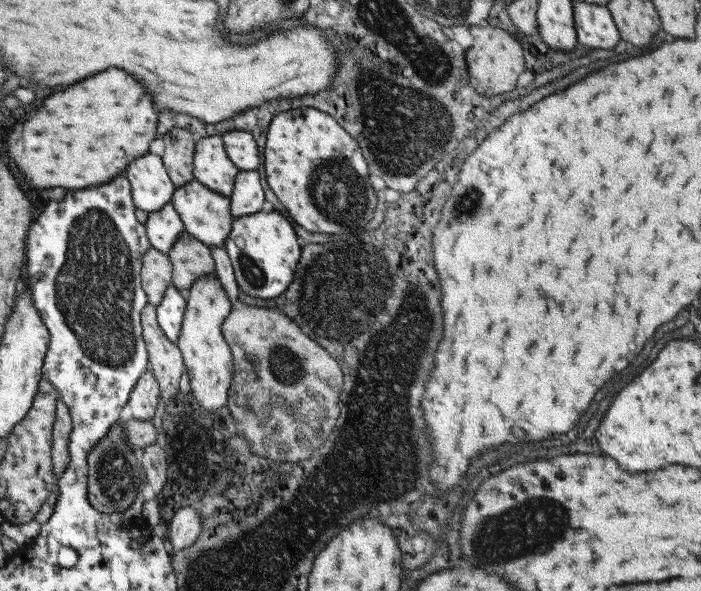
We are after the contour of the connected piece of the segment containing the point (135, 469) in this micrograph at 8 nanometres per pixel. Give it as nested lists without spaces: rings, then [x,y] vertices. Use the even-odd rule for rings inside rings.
[[[118,420],[88,453],[88,500],[92,507],[102,514],[124,512],[134,502],[140,486],[142,481],[140,480],[139,455],[128,445]]]

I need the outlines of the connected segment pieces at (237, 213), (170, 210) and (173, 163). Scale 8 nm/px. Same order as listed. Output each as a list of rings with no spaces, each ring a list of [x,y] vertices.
[[[240,171],[234,180],[230,197],[230,210],[234,218],[262,211],[265,194],[262,189],[261,171]]]
[[[172,201],[157,212],[150,213],[144,226],[151,247],[163,253],[170,251],[178,236],[185,232],[184,222],[174,209]]]
[[[174,128],[164,138],[162,162],[176,187],[194,180],[194,152],[197,140],[186,129]]]

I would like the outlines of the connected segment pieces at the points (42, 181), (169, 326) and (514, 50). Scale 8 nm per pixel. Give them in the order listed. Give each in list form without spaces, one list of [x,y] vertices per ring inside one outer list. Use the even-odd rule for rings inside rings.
[[[108,68],[106,72],[82,80],[64,92],[56,92],[42,100],[36,112],[26,114],[8,132],[8,152],[22,170],[24,178],[42,188],[62,186],[68,190],[80,190],[96,184],[108,184],[128,168],[134,158],[148,154],[150,142],[158,138],[158,114],[154,110],[148,90],[120,68]]]
[[[172,285],[166,289],[162,302],[156,307],[157,321],[164,335],[178,344],[186,310],[186,295]]]
[[[486,22],[468,29],[474,37],[474,44],[468,48],[465,56],[474,90],[482,96],[498,96],[504,92],[512,92],[516,88],[518,76],[525,70],[524,55],[518,41],[506,30],[494,28]]]

